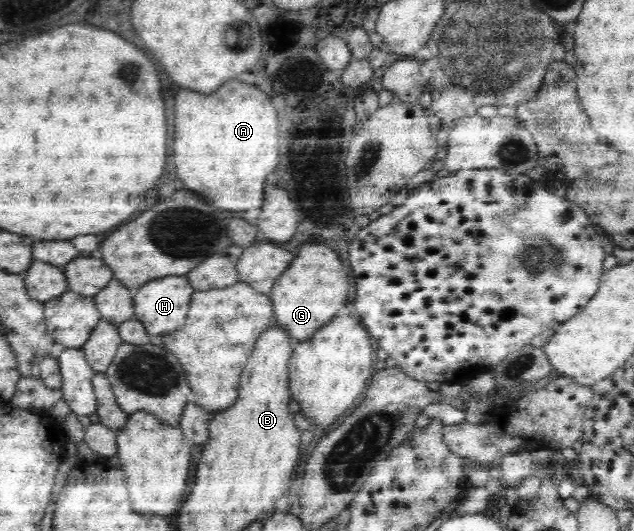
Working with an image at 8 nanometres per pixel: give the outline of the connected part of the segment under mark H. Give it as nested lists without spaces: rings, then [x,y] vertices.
[[[186,275],[169,276],[169,278],[153,279],[134,290],[134,319],[141,321],[146,332],[153,335],[165,335],[165,332],[173,332],[179,326],[185,324],[189,302],[193,296],[194,288],[190,285]]]

